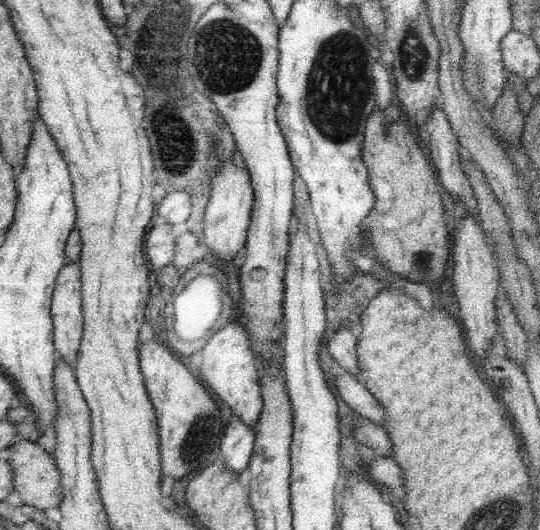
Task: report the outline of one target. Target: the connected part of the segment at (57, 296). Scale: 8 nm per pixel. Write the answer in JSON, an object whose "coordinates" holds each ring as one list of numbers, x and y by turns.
{"coordinates":[[75,227,67,236,63,253,65,265,58,271,55,285,51,294,49,313,52,323,52,342,55,353,69,368,75,368,76,355,82,336,83,318,81,317,81,294,79,291,79,270,77,260,79,259,80,237]]}

